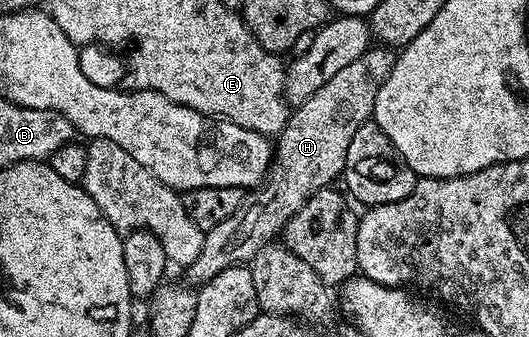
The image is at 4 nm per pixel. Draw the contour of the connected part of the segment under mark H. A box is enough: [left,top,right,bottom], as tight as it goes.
[188,46,395,285]

